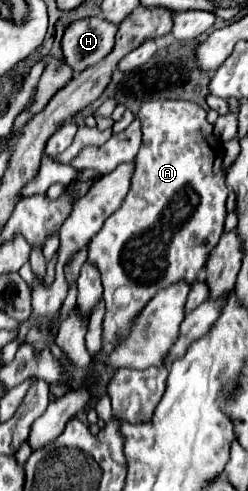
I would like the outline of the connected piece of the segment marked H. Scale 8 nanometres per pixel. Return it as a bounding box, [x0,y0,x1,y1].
[62,18,118,72]

